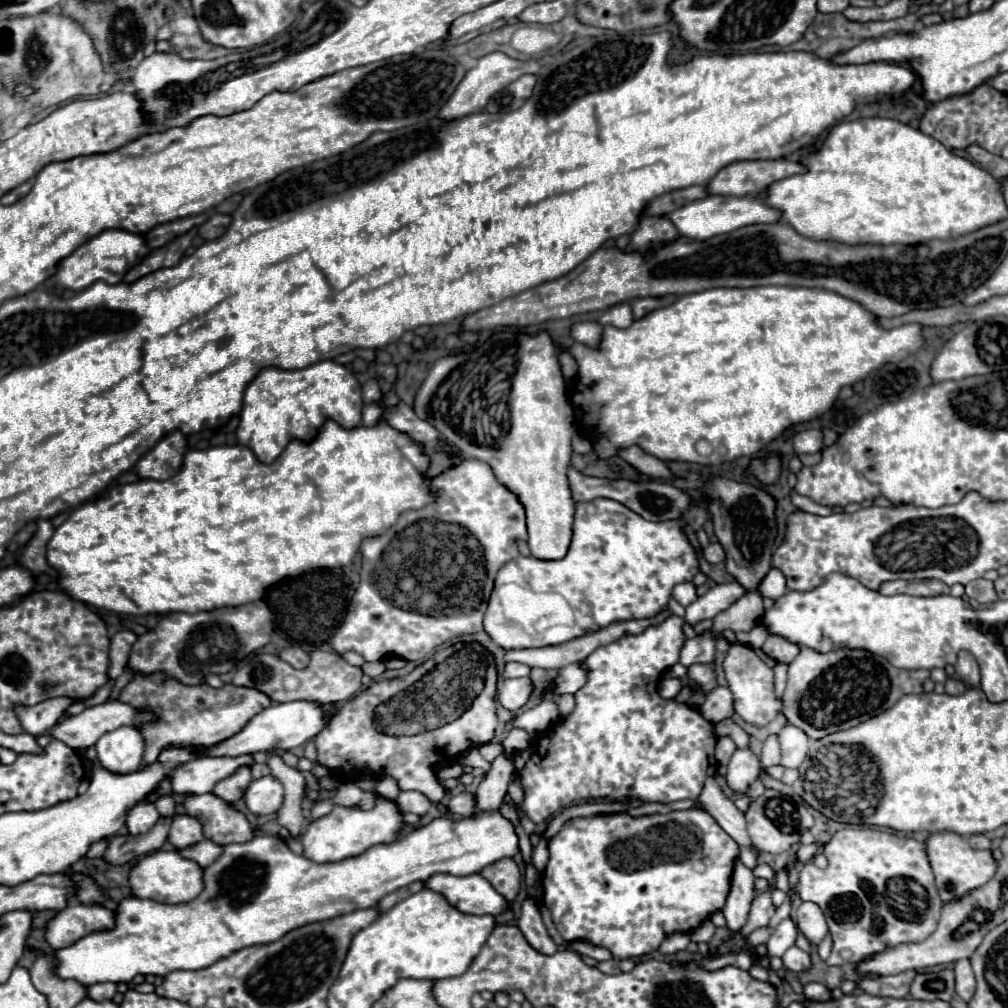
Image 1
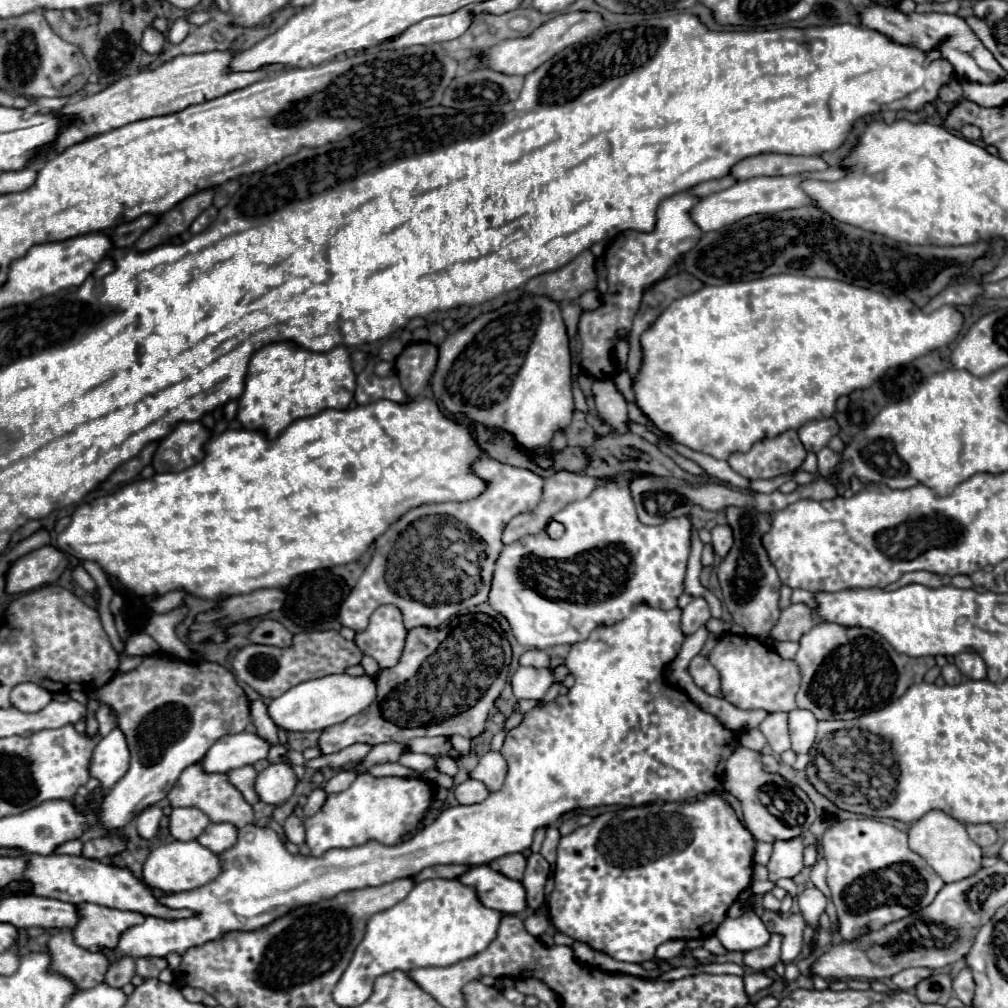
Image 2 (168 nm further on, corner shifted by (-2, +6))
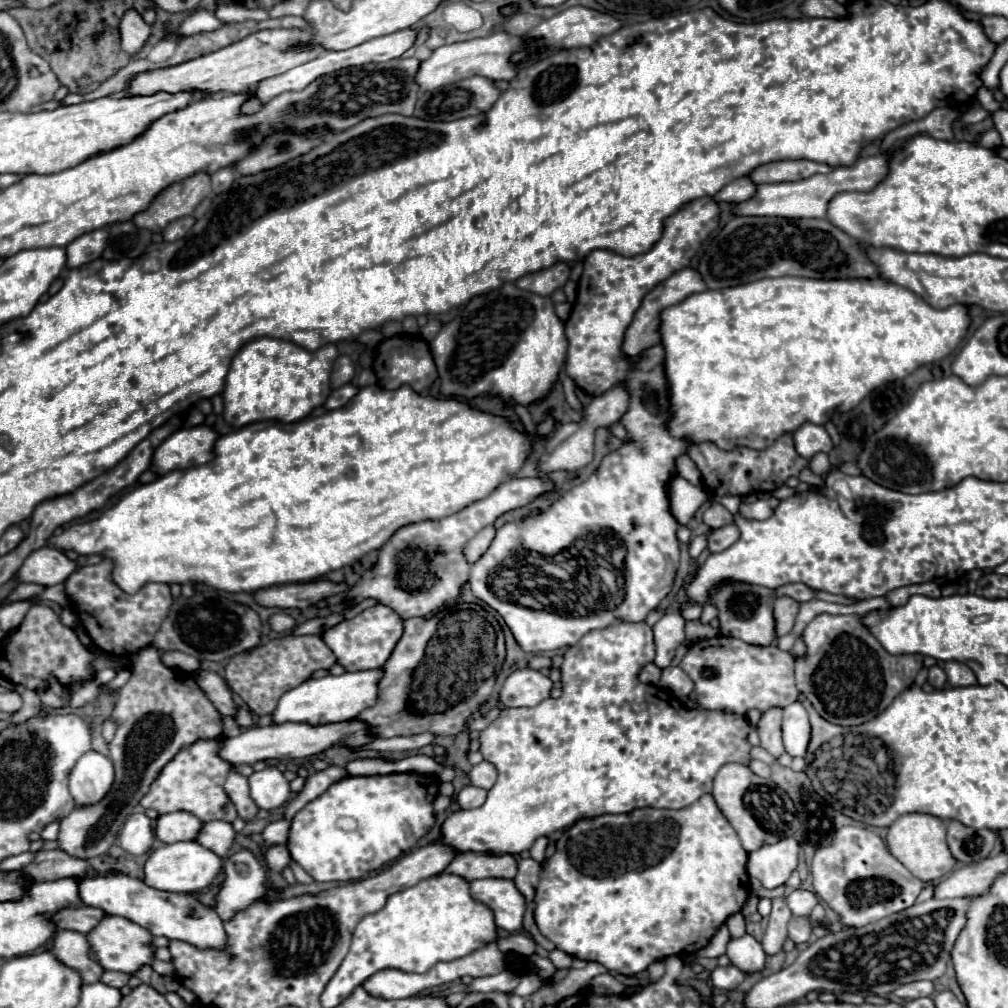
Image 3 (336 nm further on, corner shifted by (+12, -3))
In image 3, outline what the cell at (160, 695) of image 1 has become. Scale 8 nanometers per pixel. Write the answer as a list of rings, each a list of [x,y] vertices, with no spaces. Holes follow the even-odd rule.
[[[154,646],[132,656],[130,672],[130,680],[116,690],[116,704],[110,714],[110,720],[116,724],[116,734],[108,744],[108,752],[116,770],[116,780],[98,804],[74,808],[70,816],[60,822],[58,846],[76,858],[88,860],[100,856],[114,844],[118,830],[150,790],[158,772],[162,772],[182,748],[198,740],[222,738],[222,714],[214,708],[206,692],[202,692],[194,674],[166,668]]]

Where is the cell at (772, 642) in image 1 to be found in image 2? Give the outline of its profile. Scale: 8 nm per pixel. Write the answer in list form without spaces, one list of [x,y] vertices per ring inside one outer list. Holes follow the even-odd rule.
[[[792,603],[790,607],[782,609],[782,615],[770,635],[776,641],[800,641],[800,637],[808,633],[814,623],[814,613],[806,603]]]

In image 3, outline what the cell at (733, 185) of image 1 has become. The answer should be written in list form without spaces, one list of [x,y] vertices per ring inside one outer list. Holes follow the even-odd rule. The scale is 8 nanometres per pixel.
[[[782,160],[782,162],[770,162],[770,164],[762,164],[754,168],[754,172],[750,172],[748,178],[754,184],[788,182],[788,180],[802,180],[818,172],[830,172],[830,166],[810,162],[810,160]]]

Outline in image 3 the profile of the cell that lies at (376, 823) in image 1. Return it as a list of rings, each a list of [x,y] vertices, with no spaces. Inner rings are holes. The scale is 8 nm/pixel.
[[[388,774],[388,776],[346,776],[332,784],[322,796],[308,802],[294,818],[288,836],[288,850],[292,858],[318,882],[348,882],[358,880],[370,870],[398,858],[402,852],[416,846],[416,842],[432,828],[432,802],[438,794],[440,778],[422,774]]]

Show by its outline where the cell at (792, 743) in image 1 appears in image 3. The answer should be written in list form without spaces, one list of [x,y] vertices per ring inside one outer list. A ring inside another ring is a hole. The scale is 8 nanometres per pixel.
[[[794,702],[784,708],[782,740],[790,756],[806,754],[808,740],[810,740],[810,722],[808,722],[808,712],[800,702]]]

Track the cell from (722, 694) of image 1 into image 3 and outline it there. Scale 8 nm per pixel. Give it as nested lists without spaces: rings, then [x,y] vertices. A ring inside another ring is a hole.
[[[668,666],[668,668],[662,670],[660,686],[670,690],[676,696],[690,696],[694,692],[694,682],[678,666]]]

